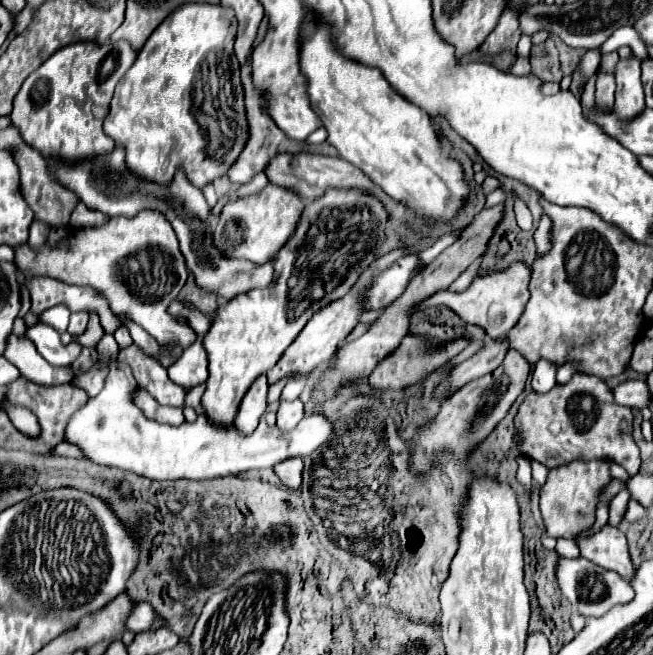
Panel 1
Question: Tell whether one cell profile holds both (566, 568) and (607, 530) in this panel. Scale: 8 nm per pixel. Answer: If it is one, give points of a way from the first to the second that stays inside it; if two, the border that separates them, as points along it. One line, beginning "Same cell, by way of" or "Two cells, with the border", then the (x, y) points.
Two cells, with the border (580, 556), (585, 557), (586, 560), (592, 561), (594, 564), (600, 565), (602, 568), (617, 572), (618, 576), (630, 582)

